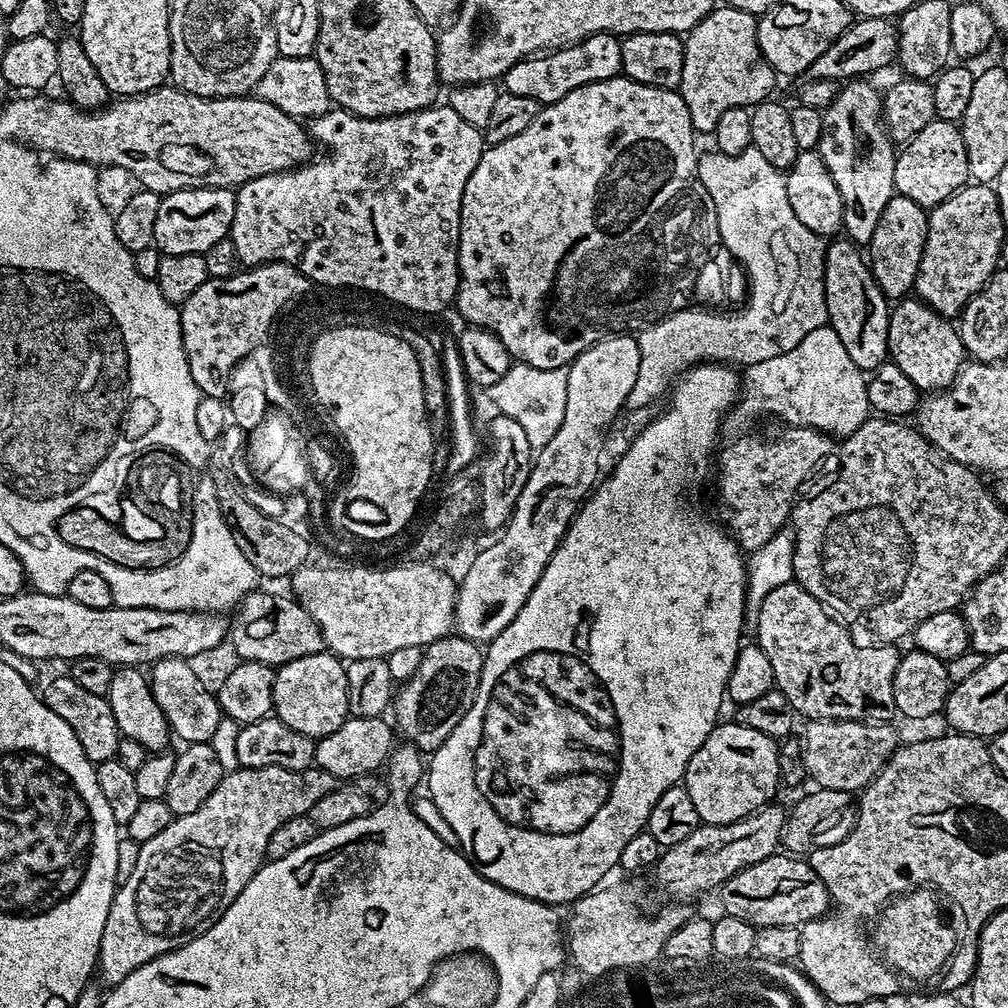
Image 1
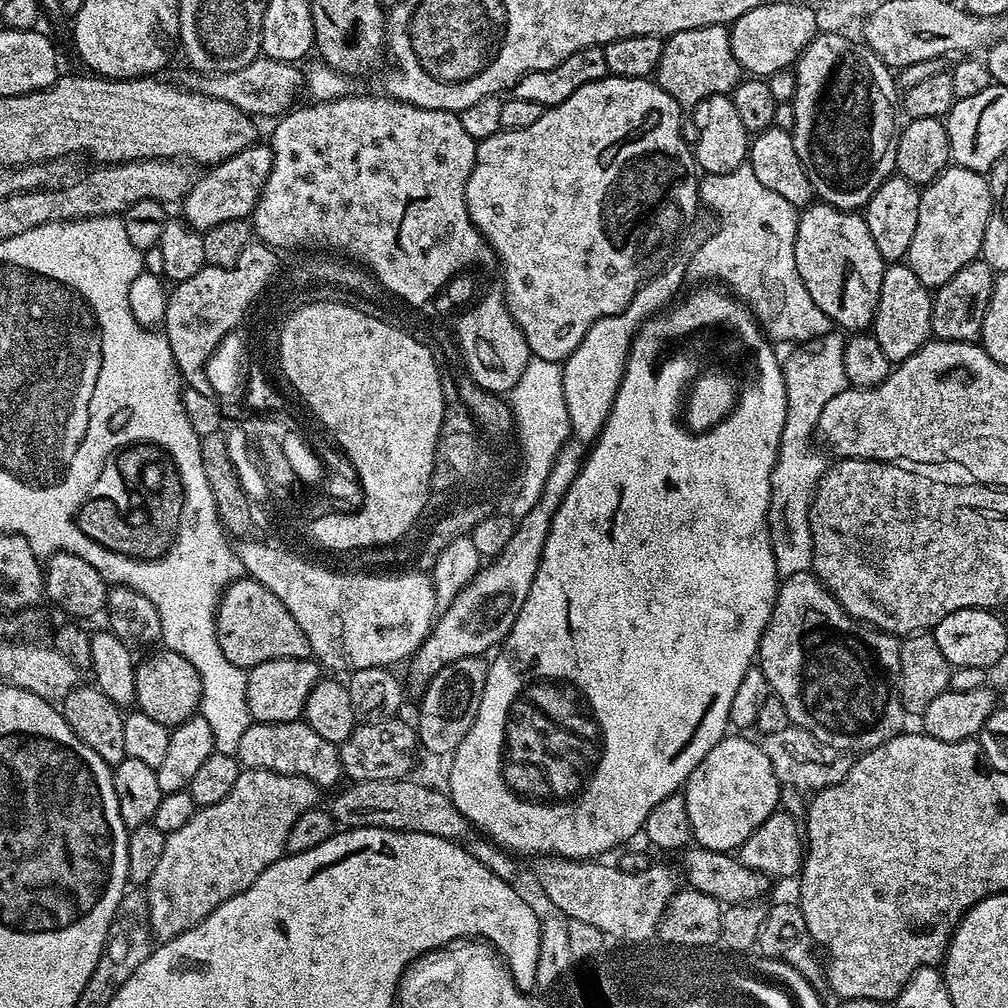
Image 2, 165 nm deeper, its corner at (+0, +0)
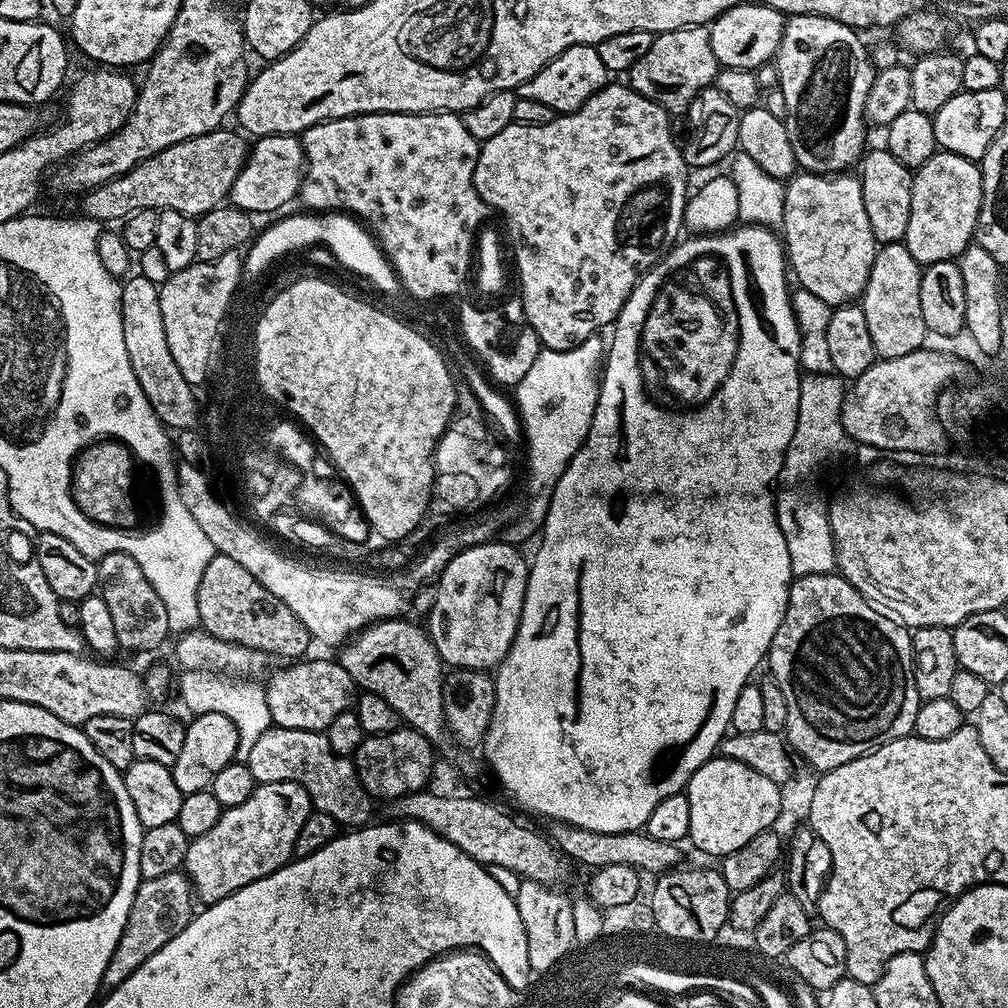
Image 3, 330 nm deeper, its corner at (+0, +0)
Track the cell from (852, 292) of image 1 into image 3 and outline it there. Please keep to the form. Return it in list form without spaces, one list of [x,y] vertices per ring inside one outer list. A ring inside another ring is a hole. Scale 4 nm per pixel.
[[[801,171],[787,181],[784,189],[782,240],[786,245],[786,260],[791,275],[799,287],[831,306],[851,304],[863,297],[878,247],[874,230],[870,230],[870,218],[866,218],[866,206],[862,206],[862,186],[855,175],[850,175],[820,175]]]

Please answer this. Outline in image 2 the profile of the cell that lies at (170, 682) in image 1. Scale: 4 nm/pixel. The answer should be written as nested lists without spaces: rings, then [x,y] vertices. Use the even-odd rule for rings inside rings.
[[[159,649],[149,653],[135,667],[135,698],[137,709],[169,728],[176,727],[195,715],[200,706],[201,680],[188,659],[176,651]]]

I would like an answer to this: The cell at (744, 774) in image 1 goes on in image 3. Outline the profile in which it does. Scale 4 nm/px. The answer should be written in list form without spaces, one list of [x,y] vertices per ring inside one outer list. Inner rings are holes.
[[[721,755],[706,761],[686,785],[686,795],[690,802],[690,844],[708,856],[716,856],[715,858],[723,858],[746,846],[746,842],[750,842],[754,834],[767,832],[775,825],[772,823],[780,816],[780,792],[781,785],[770,782],[770,778],[758,774],[758,770],[750,770],[750,766],[742,762],[734,762]]]

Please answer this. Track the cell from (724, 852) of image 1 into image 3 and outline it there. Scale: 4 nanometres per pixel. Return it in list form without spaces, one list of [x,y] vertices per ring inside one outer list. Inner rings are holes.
[[[433,790],[415,792],[399,796],[387,805],[389,817],[413,820],[426,825],[434,834],[446,838],[458,850],[485,866],[506,866],[514,870],[523,880],[551,886],[563,885],[568,876],[570,861],[557,850],[547,835],[535,832],[524,824],[519,824],[512,816],[507,816],[496,804],[479,800],[476,796],[439,796]]]

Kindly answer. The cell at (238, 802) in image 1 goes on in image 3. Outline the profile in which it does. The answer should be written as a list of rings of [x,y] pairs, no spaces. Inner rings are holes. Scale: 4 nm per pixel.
[[[274,782],[273,784],[257,784],[256,788],[242,802],[242,806],[225,808],[220,813],[218,822],[206,830],[206,834],[191,837],[188,849],[184,854],[182,871],[192,886],[195,899],[207,906],[242,890],[242,886],[250,886],[258,878],[266,878],[274,874],[284,864],[293,859],[294,838],[298,838],[298,830],[302,830],[302,822],[313,811],[312,799],[302,786],[290,782]]]

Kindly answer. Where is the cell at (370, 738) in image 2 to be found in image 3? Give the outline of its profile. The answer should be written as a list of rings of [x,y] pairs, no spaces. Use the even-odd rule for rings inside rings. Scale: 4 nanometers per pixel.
[[[401,726],[386,734],[365,735],[354,753],[354,763],[358,778],[368,795],[377,801],[391,802],[399,796],[423,792],[429,787],[428,779],[432,776],[432,755],[434,755],[432,743],[422,733]]]

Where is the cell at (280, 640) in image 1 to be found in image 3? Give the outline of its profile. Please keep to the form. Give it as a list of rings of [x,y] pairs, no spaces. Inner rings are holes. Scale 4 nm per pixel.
[[[220,553],[212,556],[199,582],[198,614],[201,629],[212,637],[238,646],[246,646],[250,650],[262,650],[269,658],[281,656],[284,662],[300,660],[307,653],[304,651],[307,650],[308,644],[313,643],[306,626],[298,622],[294,610],[290,610],[286,602],[274,598],[274,594],[270,594],[270,590],[266,590],[266,586],[262,586],[262,582],[258,582],[258,578],[254,578],[254,574],[250,574],[250,570],[246,570],[239,562],[234,561],[234,558],[228,558]]]

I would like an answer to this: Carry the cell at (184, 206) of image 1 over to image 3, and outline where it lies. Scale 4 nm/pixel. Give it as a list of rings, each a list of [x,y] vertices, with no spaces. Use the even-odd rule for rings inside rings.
[[[297,135],[261,136],[253,143],[246,163],[234,180],[230,202],[249,214],[274,212],[299,195],[305,168],[304,147]]]

